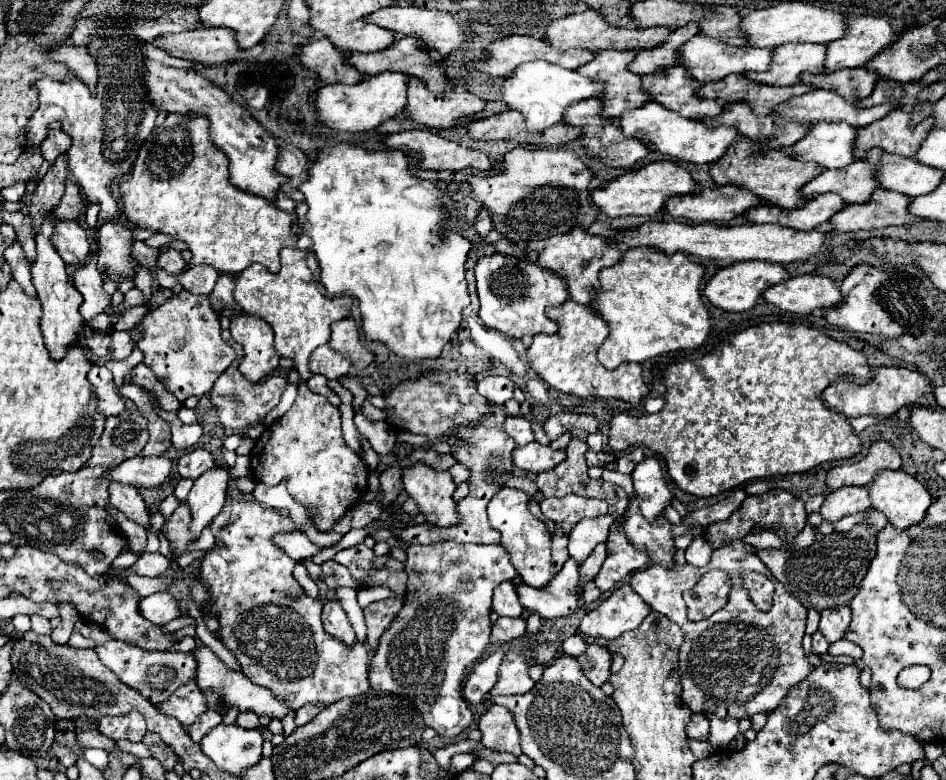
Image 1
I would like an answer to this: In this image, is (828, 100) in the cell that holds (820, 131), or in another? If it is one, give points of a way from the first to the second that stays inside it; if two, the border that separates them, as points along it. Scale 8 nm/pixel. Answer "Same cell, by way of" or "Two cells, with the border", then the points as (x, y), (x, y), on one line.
Two cells, with the border (812, 123), (822, 121), (843, 121), (847, 122), (847, 124), (850, 124), (851, 126), (858, 126), (859, 128)

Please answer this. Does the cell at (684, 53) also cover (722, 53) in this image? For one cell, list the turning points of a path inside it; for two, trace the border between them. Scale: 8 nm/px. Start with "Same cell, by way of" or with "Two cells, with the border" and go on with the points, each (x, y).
Same cell, by way of (703, 52)

